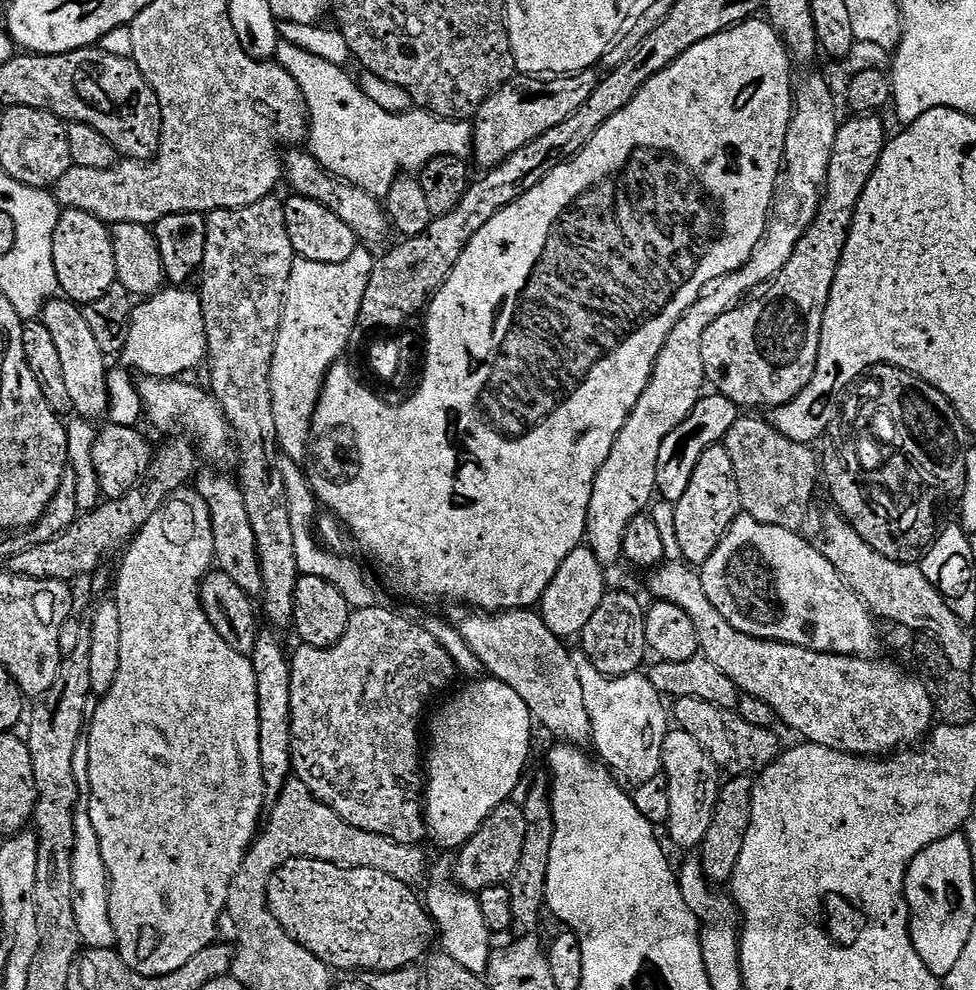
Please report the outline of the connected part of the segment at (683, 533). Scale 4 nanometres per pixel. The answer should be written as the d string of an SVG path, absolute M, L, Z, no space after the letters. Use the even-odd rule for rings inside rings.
M723 444L710 446L694 466L694 478L686 486L686 494L678 498L674 510L674 527L678 533L680 560L689 566L702 566L718 550L718 542L730 530L737 516L741 515L738 478L734 478L734 462Z

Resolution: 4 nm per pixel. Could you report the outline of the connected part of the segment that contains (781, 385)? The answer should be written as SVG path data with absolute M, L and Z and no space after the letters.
M855 115L851 119L845 124L843 121L836 129L834 154L830 158L828 182L824 185L820 213L798 242L790 262L786 262L786 266L780 275L775 277L765 296L757 295L755 297L757 300L753 304L744 302L722 314L722 318L710 322L710 326L706 326L706 334L702 334L704 379L711 387L712 384L716 387L713 389L719 395L730 398L730 402L734 402L737 409L771 410L789 404L808 385L816 369L826 302L830 302L830 290L838 274L838 266L842 258L842 250L846 246L846 238L850 234L854 210L858 206L858 198L862 198L862 190L866 190L866 182L870 182L870 174L874 174L878 166L878 158L882 158L882 150L886 143L884 124L880 121L879 115Z

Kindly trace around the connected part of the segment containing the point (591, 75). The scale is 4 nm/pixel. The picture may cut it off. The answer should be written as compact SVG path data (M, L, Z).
M588 68L584 72L574 72L571 76L559 78L533 78L527 74L520 74L510 82L506 82L493 96L486 98L486 102L482 102L482 106L471 121L472 151L470 156L474 164L474 159L476 159L480 170L496 168L502 162L506 162L510 154L534 142L538 134L546 134L546 130L559 126L561 122L566 122L566 118L570 118L570 114L574 114L574 110L578 110L578 106L582 106L582 102L586 102L590 94L594 94L600 78L601 73L596 68Z

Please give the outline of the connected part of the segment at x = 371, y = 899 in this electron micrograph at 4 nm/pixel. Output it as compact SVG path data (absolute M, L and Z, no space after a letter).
M294 858L272 875L268 883L268 909L278 918L287 936L294 938L298 946L314 954L329 969L341 968L348 972L344 974L402 970L423 961L429 951L427 948L434 944L432 917L428 915L425 901L416 897L416 891L413 885L398 882L398 878L382 874L382 870L345 868L343 864L314 858Z

